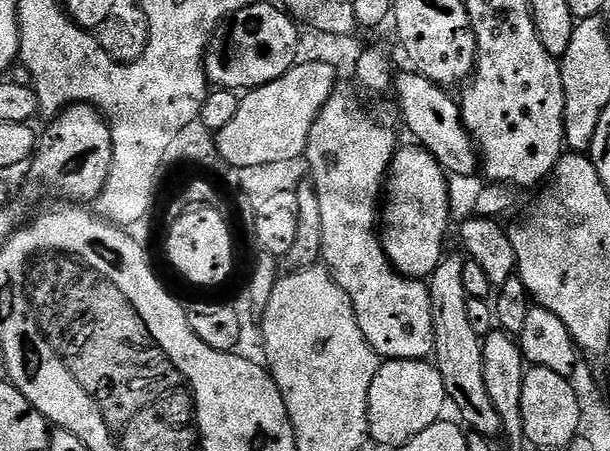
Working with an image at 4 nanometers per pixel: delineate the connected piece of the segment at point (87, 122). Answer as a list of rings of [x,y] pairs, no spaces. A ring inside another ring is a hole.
[[[71,104],[49,124],[52,125],[42,132],[35,153],[26,168],[33,190],[40,196],[49,192],[50,195],[56,196],[52,198],[63,198],[68,202],[95,201],[106,186],[106,178],[110,174],[110,166],[112,165],[112,135],[108,129],[107,120],[91,104]]]

